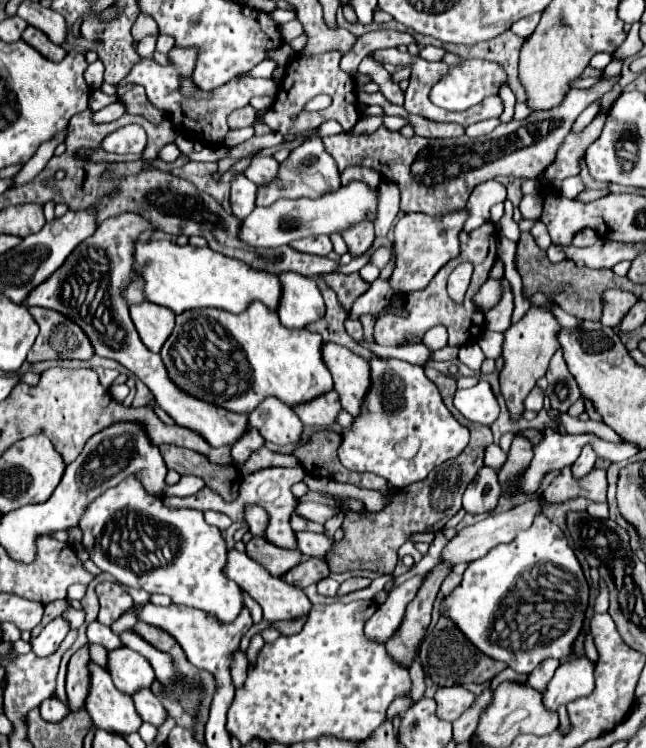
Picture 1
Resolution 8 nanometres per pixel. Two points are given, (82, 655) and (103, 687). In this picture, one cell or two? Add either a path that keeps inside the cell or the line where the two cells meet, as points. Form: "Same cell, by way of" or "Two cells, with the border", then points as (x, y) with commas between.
Two cells, with the border (84, 707), (90, 686), (87, 664), (91, 660)

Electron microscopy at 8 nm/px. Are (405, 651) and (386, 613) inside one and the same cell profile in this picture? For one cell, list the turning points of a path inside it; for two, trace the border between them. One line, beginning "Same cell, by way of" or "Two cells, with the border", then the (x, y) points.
Two cells, with the border (386, 645), (387, 642), (390, 642), (398, 634), (399, 628), (406, 618), (407, 606), (417, 595), (420, 583), (423, 583), (426, 575)

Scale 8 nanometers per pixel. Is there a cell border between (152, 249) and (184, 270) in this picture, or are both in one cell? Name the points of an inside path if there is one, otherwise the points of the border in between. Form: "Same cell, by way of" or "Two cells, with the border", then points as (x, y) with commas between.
Same cell, by way of (156, 250)

